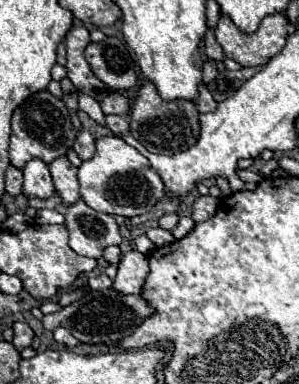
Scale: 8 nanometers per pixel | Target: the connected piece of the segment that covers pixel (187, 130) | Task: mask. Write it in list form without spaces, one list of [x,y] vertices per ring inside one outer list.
[[[143,82],[139,96],[131,108],[131,134],[149,152],[173,156],[177,152],[189,150],[199,138],[199,110],[191,100],[171,100],[165,102],[153,82]]]

